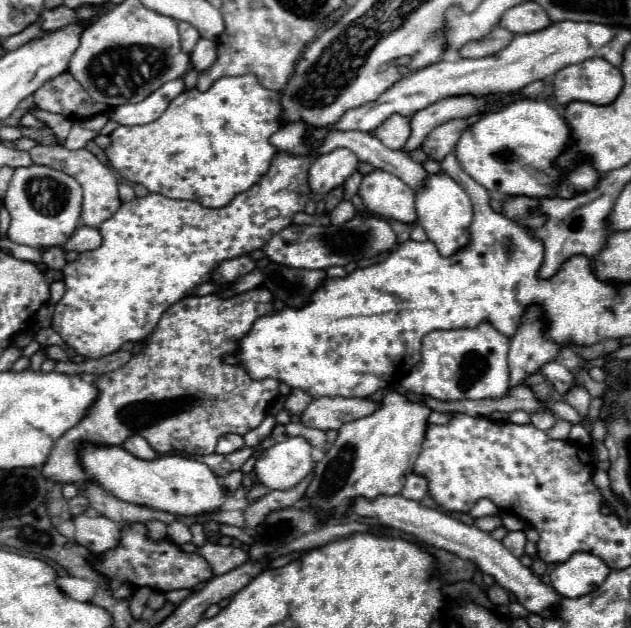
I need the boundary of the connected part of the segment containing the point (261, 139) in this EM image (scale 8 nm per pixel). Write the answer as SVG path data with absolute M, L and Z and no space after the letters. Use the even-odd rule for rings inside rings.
M256 76L220 78L206 92L198 92L196 88L184 90L170 102L158 120L146 126L118 126L110 134L112 146L106 150L106 156L120 176L146 186L150 192L176 200L194 200L206 208L224 208L236 194L248 190L266 174L270 160L276 154L276 148L268 138L280 128L278 114L280 94L262 88Z

